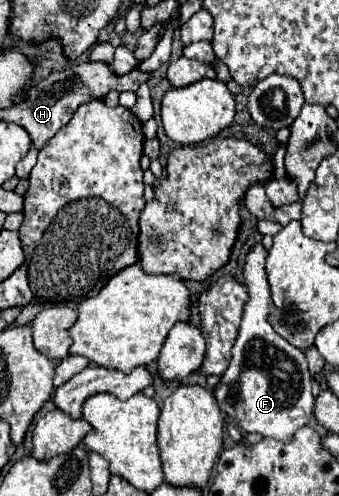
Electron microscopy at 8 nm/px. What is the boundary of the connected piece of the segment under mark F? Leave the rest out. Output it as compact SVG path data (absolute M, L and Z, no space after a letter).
M261 243L255 245L247 255L243 273L249 301L245 305L229 369L223 373L221 383L215 387L213 395L219 409L227 413L241 431L259 433L263 437L273 437L287 443L299 427L307 425L313 413L311 373L307 369L305 353L279 337L267 323L267 317L273 311L273 303L269 297L265 257L267 251Z

